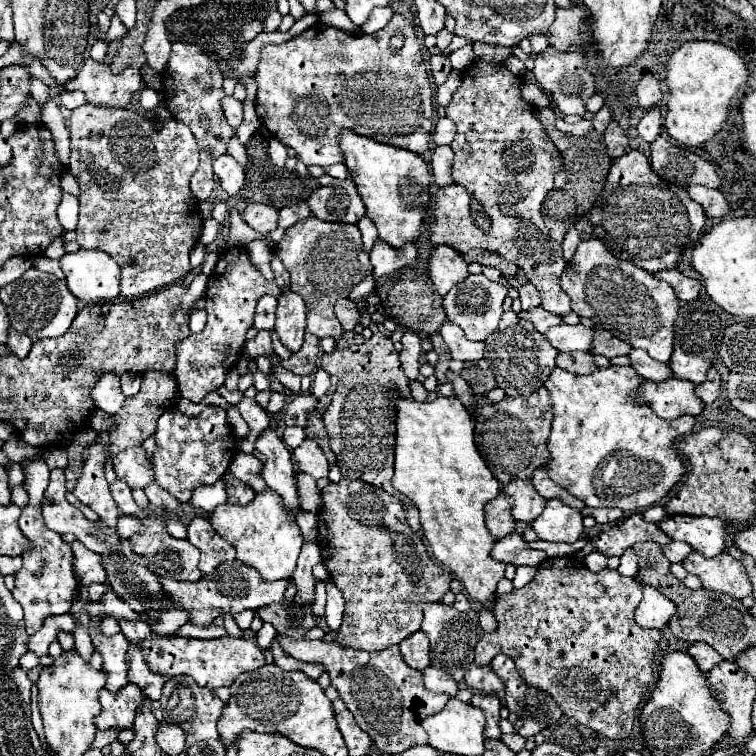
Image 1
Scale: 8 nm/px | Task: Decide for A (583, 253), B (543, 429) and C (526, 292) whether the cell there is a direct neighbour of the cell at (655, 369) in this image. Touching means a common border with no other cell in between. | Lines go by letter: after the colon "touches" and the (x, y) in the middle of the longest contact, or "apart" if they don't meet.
A: touches (650, 355)
B: apart
C: apart

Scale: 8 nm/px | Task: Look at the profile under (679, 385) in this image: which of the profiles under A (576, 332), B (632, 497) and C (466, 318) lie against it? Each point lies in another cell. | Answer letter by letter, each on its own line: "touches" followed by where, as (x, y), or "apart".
A: apart
B: touches (654, 411)
C: apart

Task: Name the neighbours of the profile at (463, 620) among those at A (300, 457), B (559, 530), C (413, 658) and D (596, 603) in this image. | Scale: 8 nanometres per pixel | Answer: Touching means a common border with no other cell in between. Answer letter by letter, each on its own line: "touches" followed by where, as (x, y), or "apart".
A: apart
B: apart
C: touches (428, 644)
D: touches (474, 647)

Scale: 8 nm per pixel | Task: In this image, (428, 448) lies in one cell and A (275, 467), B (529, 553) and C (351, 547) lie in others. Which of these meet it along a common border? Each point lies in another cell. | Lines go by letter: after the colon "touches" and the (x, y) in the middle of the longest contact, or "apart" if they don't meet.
A: apart
B: touches (494, 557)
C: touches (435, 558)

